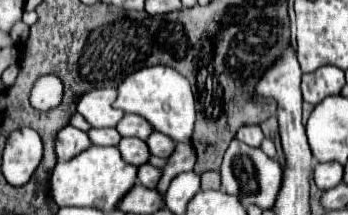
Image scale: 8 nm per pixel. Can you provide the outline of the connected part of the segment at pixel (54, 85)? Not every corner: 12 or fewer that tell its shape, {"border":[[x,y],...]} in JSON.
{"border":[[56,76],[38,78],[30,94],[32,106],[50,110],[62,100]]}

